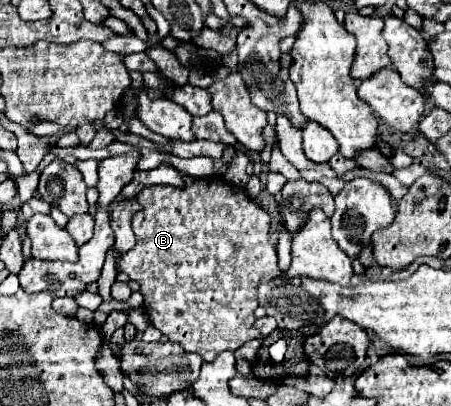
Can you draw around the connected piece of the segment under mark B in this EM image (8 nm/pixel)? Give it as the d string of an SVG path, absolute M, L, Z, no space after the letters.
M180 172L184 188L178 186L148 186L138 192L136 200L142 210L132 218L136 246L124 252L116 268L140 284L144 296L144 312L170 342L180 344L188 352L200 354L212 362L222 350L236 350L252 338L260 338L254 328L254 310L258 306L256 286L282 274L278 268L276 248L270 244L270 216L256 204L244 188L230 184L224 176L194 178Z

